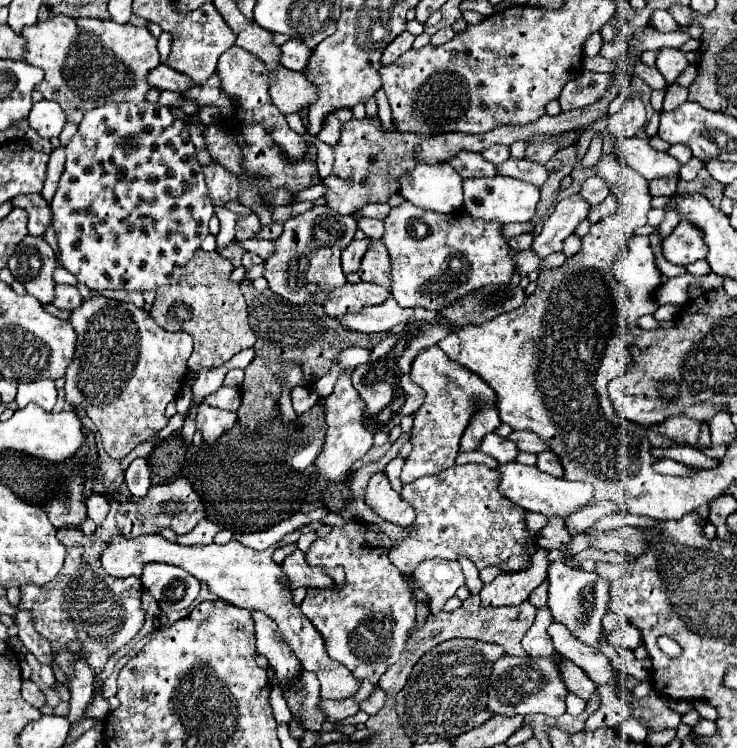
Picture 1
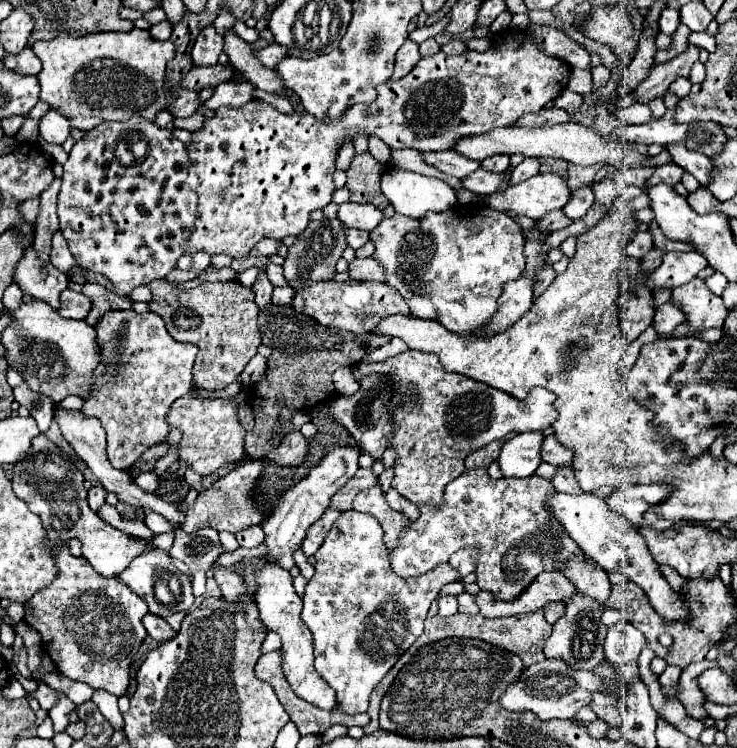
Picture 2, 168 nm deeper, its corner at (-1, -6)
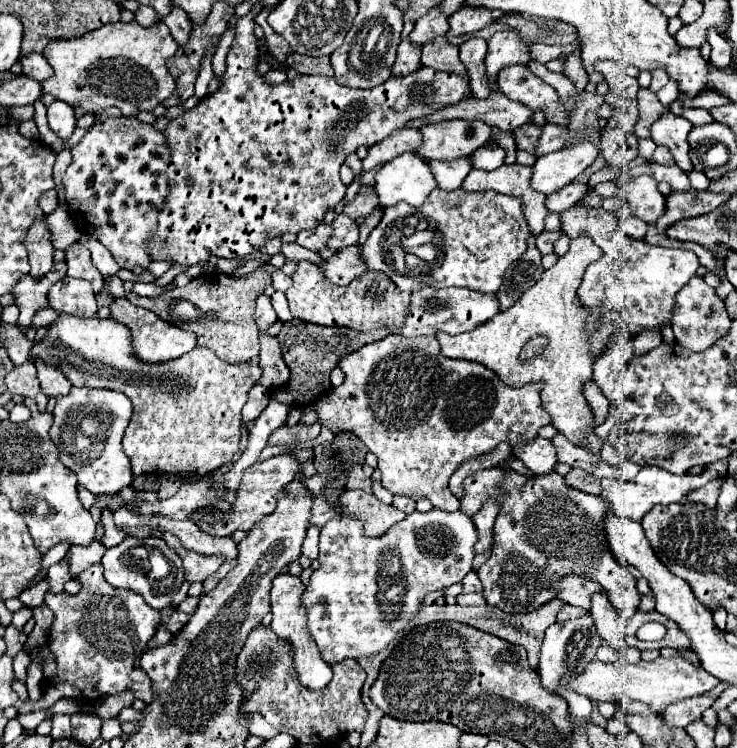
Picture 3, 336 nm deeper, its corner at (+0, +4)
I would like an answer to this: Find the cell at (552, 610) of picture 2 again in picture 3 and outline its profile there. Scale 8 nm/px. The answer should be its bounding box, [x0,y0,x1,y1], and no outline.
[558,604,588,622]

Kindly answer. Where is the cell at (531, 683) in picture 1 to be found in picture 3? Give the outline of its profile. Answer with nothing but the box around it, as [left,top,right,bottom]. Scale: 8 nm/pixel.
[564,656,718,712]

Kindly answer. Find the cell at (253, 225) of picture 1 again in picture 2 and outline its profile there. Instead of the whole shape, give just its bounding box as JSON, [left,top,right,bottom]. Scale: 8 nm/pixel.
[251,238,279,256]

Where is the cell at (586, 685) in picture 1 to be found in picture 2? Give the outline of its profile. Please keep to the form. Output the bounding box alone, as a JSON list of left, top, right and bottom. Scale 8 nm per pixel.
[591,694,621,726]

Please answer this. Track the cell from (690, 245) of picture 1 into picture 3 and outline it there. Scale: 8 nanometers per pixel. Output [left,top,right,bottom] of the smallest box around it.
[562,206,700,358]

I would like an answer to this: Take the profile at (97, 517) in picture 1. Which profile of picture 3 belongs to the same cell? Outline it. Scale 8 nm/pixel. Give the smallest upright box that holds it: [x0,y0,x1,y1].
[50,388,132,494]

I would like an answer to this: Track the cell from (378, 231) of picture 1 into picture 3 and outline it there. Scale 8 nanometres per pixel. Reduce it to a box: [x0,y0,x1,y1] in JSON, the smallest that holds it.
[326,214,358,250]

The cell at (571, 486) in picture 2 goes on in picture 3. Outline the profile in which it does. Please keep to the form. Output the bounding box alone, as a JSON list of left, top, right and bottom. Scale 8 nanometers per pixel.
[566,468,602,496]

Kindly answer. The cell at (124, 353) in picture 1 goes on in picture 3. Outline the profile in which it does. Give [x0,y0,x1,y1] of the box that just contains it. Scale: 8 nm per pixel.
[110,298,196,362]

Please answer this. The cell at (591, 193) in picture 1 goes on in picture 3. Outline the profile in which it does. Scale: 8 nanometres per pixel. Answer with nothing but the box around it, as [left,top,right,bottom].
[546,182,586,212]

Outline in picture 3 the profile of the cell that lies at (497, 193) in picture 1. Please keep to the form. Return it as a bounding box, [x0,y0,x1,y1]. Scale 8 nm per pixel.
[532,142,598,194]

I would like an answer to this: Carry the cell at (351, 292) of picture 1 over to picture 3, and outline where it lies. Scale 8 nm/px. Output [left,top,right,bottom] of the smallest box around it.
[286,262,410,334]

